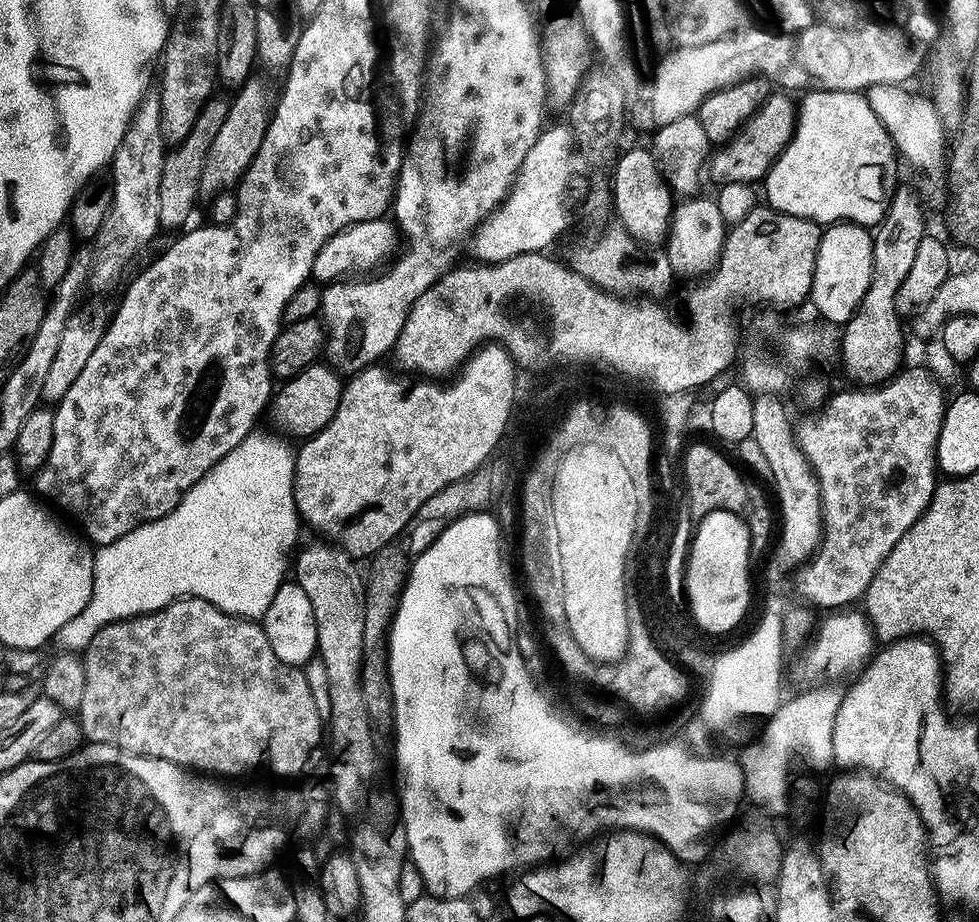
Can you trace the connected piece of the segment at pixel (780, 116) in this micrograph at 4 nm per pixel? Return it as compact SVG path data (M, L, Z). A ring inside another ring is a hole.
M785 91L769 93L766 102L739 129L725 145L721 145L710 157L706 165L706 178L714 186L728 183L753 185L763 181L769 170L786 146L792 140L796 129L798 106L795 99Z

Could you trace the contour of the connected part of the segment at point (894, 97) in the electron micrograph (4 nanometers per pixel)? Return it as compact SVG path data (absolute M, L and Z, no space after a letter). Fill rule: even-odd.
M883 84L870 87L865 91L868 105L874 114L883 122L884 128L891 137L893 147L897 153L925 178L930 190L928 196L929 207L943 207L947 203L946 195L946 161L947 149L944 137L946 131L937 116L931 99L924 100L912 96L903 85Z

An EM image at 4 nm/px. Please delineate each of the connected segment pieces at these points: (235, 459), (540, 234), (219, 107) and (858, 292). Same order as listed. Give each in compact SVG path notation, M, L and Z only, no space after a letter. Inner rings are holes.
M252 431L242 443L234 446L234 450L230 450L230 454L226 454L226 458L218 461L189 492L180 497L178 506L170 514L152 520L148 524L140 524L130 534L95 549L92 597L77 616L70 618L70 622L66 622L66 626L62 626L56 632L54 644L57 644L55 646L57 649L77 654L83 653L84 649L88 647L88 643L94 638L94 634L98 634L98 630L102 630L107 624L113 624L115 620L131 620L133 616L142 616L145 612L157 612L159 608L165 608L169 602L179 600L182 596L197 596L214 606L218 606L218 610L228 612L232 616L242 616L245 620L259 621L263 618L270 602L274 602L274 594L278 594L281 584L285 583L284 571L287 568L289 571L290 553L297 547L296 535L299 534L300 528L302 529L302 521L296 515L296 503L294 502L294 490L292 489L294 486L294 470L296 469L294 448L287 444L289 441L283 435L275 434L276 436L271 436L268 432L260 431Z
M548 126L541 131L539 138L534 142L534 146L530 146L530 154L526 154L507 198L476 227L476 231L470 237L472 252L480 259L477 261L481 265L501 264L504 260L527 252L544 252L567 230L568 187L571 186L572 175L576 172L576 156L578 156L578 149L576 144L573 143L570 127L556 126L551 128L551 126Z
M208 99L195 119L194 126L186 134L185 140L175 145L165 155L162 166L162 182L158 182L158 218L161 229L180 227L183 229L189 223L189 221L187 222L188 215L191 214L192 207L196 204L196 196L201 195L202 166L206 166L206 154L214 142L214 137L218 135L218 129L221 128L222 122L226 122L228 105L227 99Z
M841 222L823 229L816 265L810 274L810 304L812 300L822 319L843 326L856 312L870 286L874 262L872 238L873 233L863 224Z

